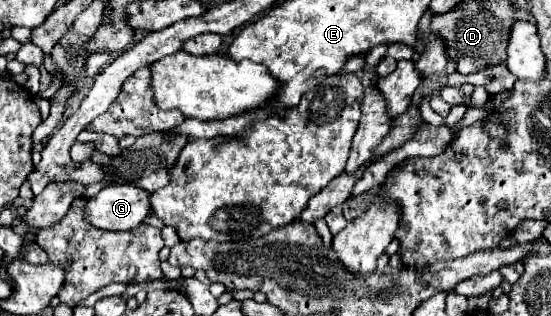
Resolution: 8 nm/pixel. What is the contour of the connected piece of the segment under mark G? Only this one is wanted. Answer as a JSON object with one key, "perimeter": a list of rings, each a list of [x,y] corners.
{"perimeter":[[[119,184],[119,186],[105,186],[97,196],[89,198],[85,208],[85,218],[103,230],[133,230],[137,228],[149,214],[151,214],[151,192],[137,188],[135,184]]]}

